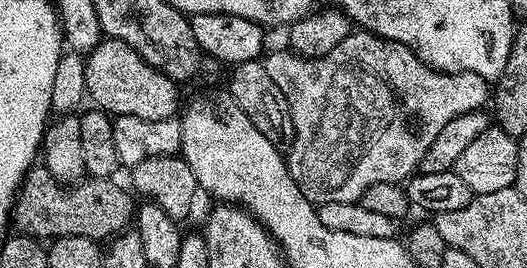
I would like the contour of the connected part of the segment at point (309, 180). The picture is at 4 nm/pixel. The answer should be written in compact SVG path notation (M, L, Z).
M364 29L354 30L346 39L339 41L339 45L335 45L335 49L331 49L331 53L326 55L304 59L303 56L296 55L293 51L271 51L263 59L267 77L271 77L271 81L275 81L275 85L279 85L279 89L283 89L283 93L287 97L287 105L291 109L291 121L293 122L293 144L287 148L289 175L295 181L295 185L299 185L303 197L307 197L307 201L311 201L315 205L331 201L358 202L364 197L367 189L371 188L371 185L379 182L404 184L420 168L423 153L427 153L427 149L431 149L431 141L435 141L435 137L439 137L439 129L443 129L443 125L447 125L447 121L451 121L463 113L482 110L491 99L490 84L483 77L466 71L452 73L436 71L434 67L428 67L407 45L403 45L399 41L384 39Z

